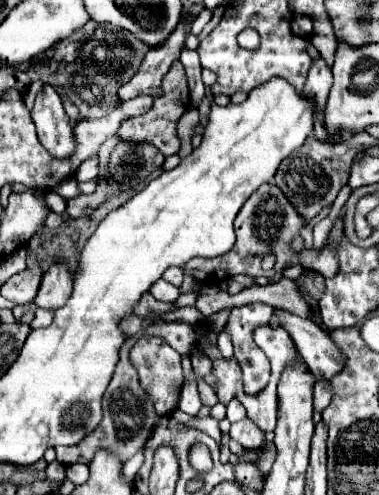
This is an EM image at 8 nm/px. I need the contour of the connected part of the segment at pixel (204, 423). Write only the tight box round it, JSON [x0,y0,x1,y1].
[186,416,221,445]

